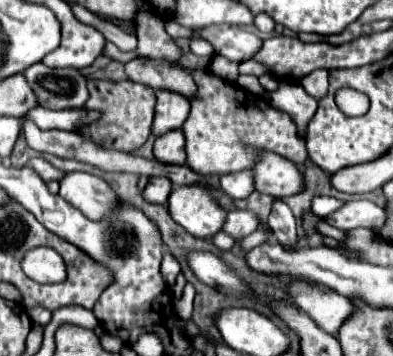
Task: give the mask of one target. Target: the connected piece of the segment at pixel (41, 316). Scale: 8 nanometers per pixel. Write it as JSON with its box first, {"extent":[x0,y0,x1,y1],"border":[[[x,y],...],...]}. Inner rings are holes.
{"extent":[29,307,52,326],"border":[[[36,307],[29,311],[29,316],[33,324],[40,324],[45,326],[50,322],[52,312],[42,307]],[[47,312],[49,312],[49,314]],[[48,315],[49,315],[49,321],[47,319]]]}

